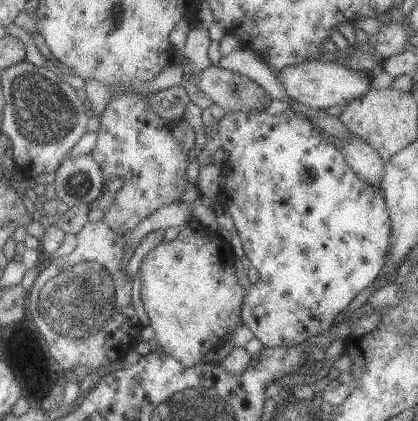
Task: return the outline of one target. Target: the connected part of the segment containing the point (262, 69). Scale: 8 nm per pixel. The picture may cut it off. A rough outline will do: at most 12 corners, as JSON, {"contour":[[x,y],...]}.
{"contour":[[237,47],[215,65],[245,75],[271,99],[291,97],[269,67]]}

